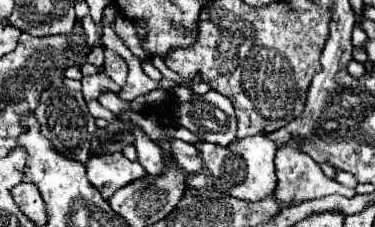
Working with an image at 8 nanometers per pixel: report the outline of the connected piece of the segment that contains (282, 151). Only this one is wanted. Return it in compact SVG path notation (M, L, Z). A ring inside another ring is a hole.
M293 135L283 147L277 149L277 157L275 157L275 165L277 165L277 177L279 177L279 183L277 183L277 199L281 199L281 203L291 203L291 205L297 205L297 203L303 203L307 199L317 199L317 197L325 197L325 195L333 195L333 193L339 193L339 195L345 195L345 197L353 197L355 191L345 187L345 185L339 185L337 181L331 181L329 177L325 177L325 173L321 171L321 167L301 151L301 139L299 135Z

